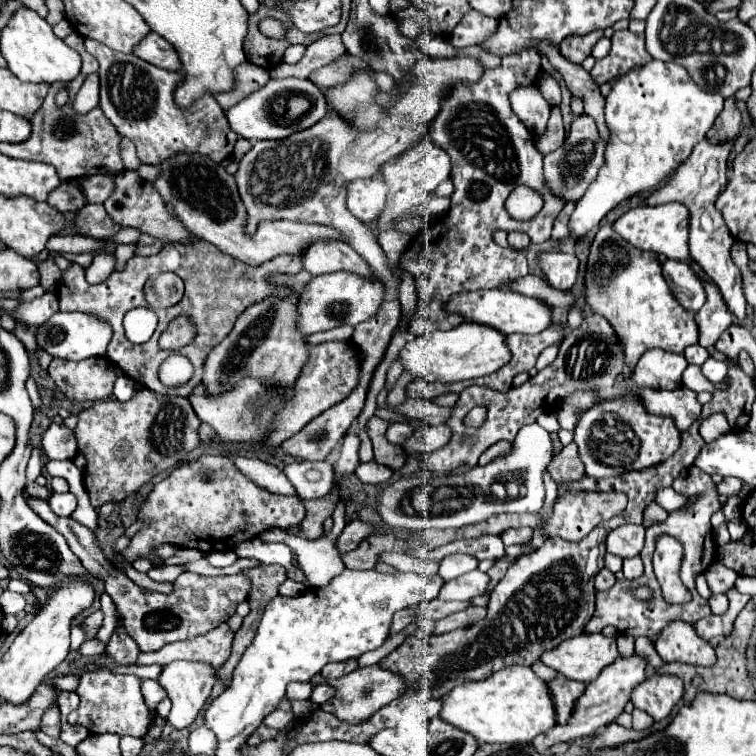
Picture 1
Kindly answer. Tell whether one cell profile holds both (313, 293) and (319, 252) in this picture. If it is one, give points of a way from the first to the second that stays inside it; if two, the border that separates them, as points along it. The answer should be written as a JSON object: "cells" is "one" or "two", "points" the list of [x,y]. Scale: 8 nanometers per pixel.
{"cells":"two","points":[[313,276],[325,275],[326,273],[331,273],[334,271],[347,271],[353,274],[358,274],[363,278],[372,278],[373,276],[375,276]]}

